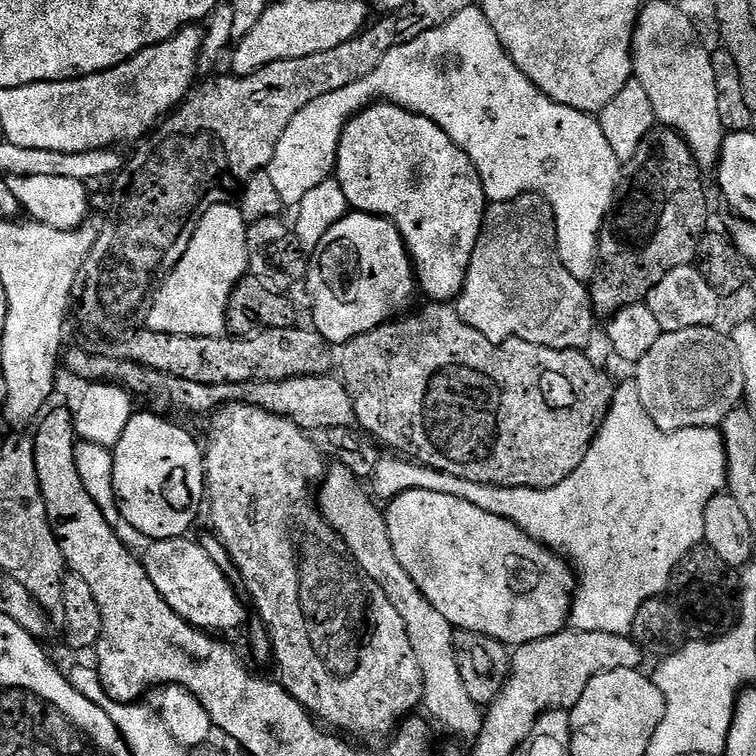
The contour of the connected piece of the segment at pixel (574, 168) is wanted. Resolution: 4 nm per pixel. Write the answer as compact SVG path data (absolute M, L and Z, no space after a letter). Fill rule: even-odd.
M480 6L462 10L462 14L450 18L450 22L397 43L396 48L378 62L374 74L366 74L366 78L350 82L350 86L342 86L342 90L322 94L322 98L314 98L314 102L302 106L302 110L294 114L266 169L285 206L298 206L318 182L333 175L342 130L353 116L369 104L380 101L402 106L442 126L442 130L446 130L446 134L450 134L454 143L468 155L470 162L474 162L490 202L518 198L527 192L541 196L556 211L556 249L562 258L562 266L566 266L574 278L591 281L596 272L600 231L616 203L622 161L618 154L614 154L610 142L606 142L606 134L602 134L602 126L595 115L554 102L542 94L522 70L518 70Z

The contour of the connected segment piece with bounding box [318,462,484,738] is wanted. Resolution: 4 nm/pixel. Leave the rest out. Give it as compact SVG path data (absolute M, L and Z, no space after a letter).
M339 462L333 463L333 468L329 470L328 477L320 488L320 496L318 492L318 507L324 515L324 521L332 527L333 532L339 534L348 552L356 560L356 565L367 576L374 578L374 582L378 582L382 594L390 598L390 606L394 606L394 610L402 614L410 646L414 646L414 658L418 658L424 679L423 711L433 721L436 719L442 727L449 728L454 735L474 738L480 733L484 718L481 705L476 704L474 698L466 694L466 686L462 686L462 673L458 671L458 658L452 637L453 626L446 622L446 618L442 618L442 614L438 614L438 610L434 610L434 606L430 606L410 574L402 570L402 562L398 560L394 546L390 546L385 513L376 509L377 501L367 491L364 493L360 484L361 481L353 472L346 470L346 466Z

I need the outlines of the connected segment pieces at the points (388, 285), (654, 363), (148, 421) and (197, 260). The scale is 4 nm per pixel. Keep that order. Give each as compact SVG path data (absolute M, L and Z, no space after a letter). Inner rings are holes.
M355 210L330 226L310 254L306 264L307 284L312 299L311 327L332 346L345 344L379 324L387 324L409 307L408 299L418 288L400 231L380 216Z
M710 326L661 334L646 358L635 361L634 368L638 398L664 432L720 428L745 399L742 363L732 337L718 334Z
M136 410L126 425L126 430L122 431L122 436L116 446L112 448L112 461L114 462L114 494L116 495L116 505L120 508L122 518L134 526L134 530L142 530L142 534L148 537L149 541L169 540L179 536L187 537L192 528L192 523L196 520L196 515L202 512L202 505L206 500L206 489L204 487L204 453L201 445L196 445L196 440L180 424L175 424L172 420L167 420L164 416L159 416L156 412L142 412Z
M235 203L215 204L210 206L210 210L206 210L206 214L194 230L194 238L190 238L190 246L186 246L186 254L182 254L182 258L172 267L172 271L159 281L158 287L146 308L146 313L148 312L147 328L158 330L162 334L225 335L228 327L230 294L236 283L249 275L248 251L246 250L248 225L249 221L244 219Z

